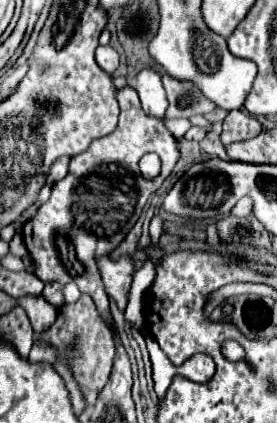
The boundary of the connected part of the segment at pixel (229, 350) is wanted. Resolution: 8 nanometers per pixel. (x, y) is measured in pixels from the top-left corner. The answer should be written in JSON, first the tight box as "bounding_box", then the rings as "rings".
{"bounding_box":[221,340,245,362],"rings":[[[227,340],[222,345],[221,350],[222,354],[232,362],[237,362],[245,358],[244,349],[236,341]]]}

